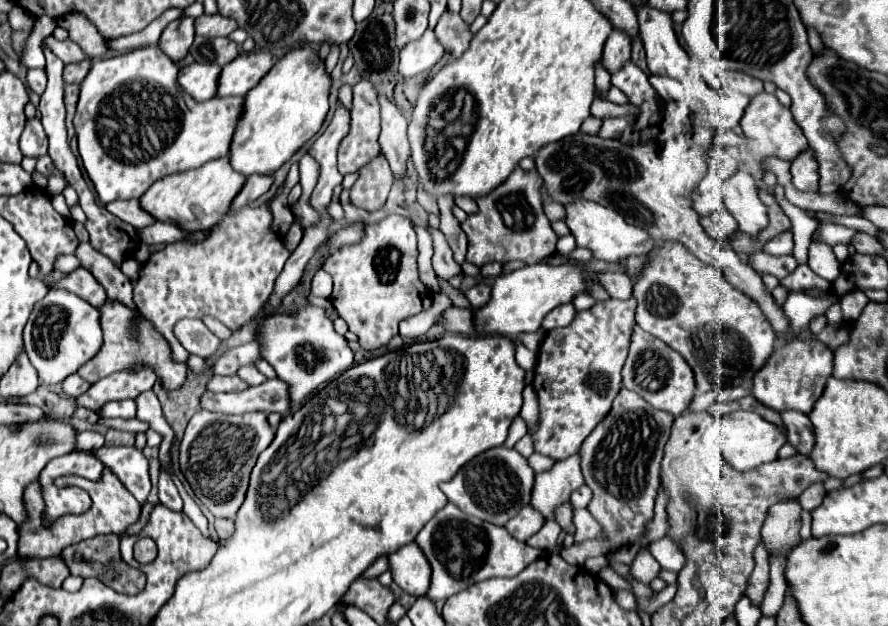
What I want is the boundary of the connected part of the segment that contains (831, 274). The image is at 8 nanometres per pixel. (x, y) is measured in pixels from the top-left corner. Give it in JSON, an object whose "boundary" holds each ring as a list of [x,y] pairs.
{"boundary":[[[812,242],[810,250],[808,250],[808,266],[822,276],[824,280],[832,282],[838,272],[840,272],[840,262],[836,260],[834,252],[830,246],[826,246],[824,242]]]}

